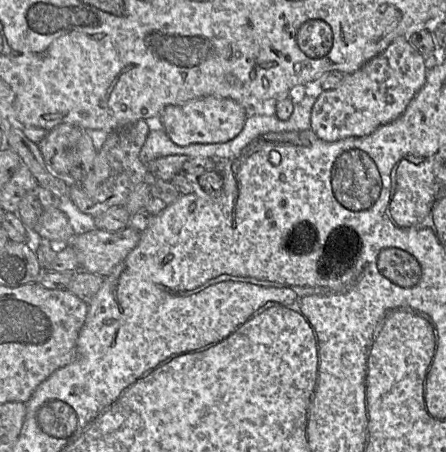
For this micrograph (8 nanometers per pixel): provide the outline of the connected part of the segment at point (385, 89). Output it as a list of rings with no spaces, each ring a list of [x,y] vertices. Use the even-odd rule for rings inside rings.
[[[407,36],[398,37],[379,55],[355,72],[346,75],[337,87],[320,91],[311,111],[311,130],[323,141],[335,142],[349,137],[365,137],[380,126],[391,123],[403,114],[426,81],[424,57],[412,46]]]

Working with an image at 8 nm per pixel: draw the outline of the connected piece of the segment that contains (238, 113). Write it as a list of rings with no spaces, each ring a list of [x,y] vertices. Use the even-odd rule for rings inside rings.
[[[205,96],[182,105],[168,105],[158,120],[169,138],[179,146],[223,143],[237,136],[244,127],[248,110],[230,98]]]

